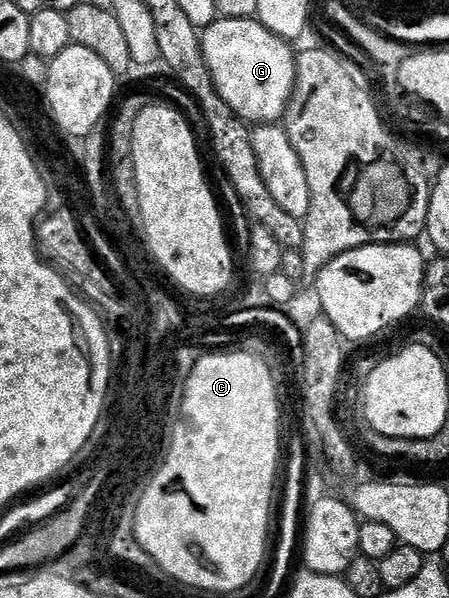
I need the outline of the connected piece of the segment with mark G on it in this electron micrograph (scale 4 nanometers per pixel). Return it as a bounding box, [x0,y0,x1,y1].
[202,17,297,124]

